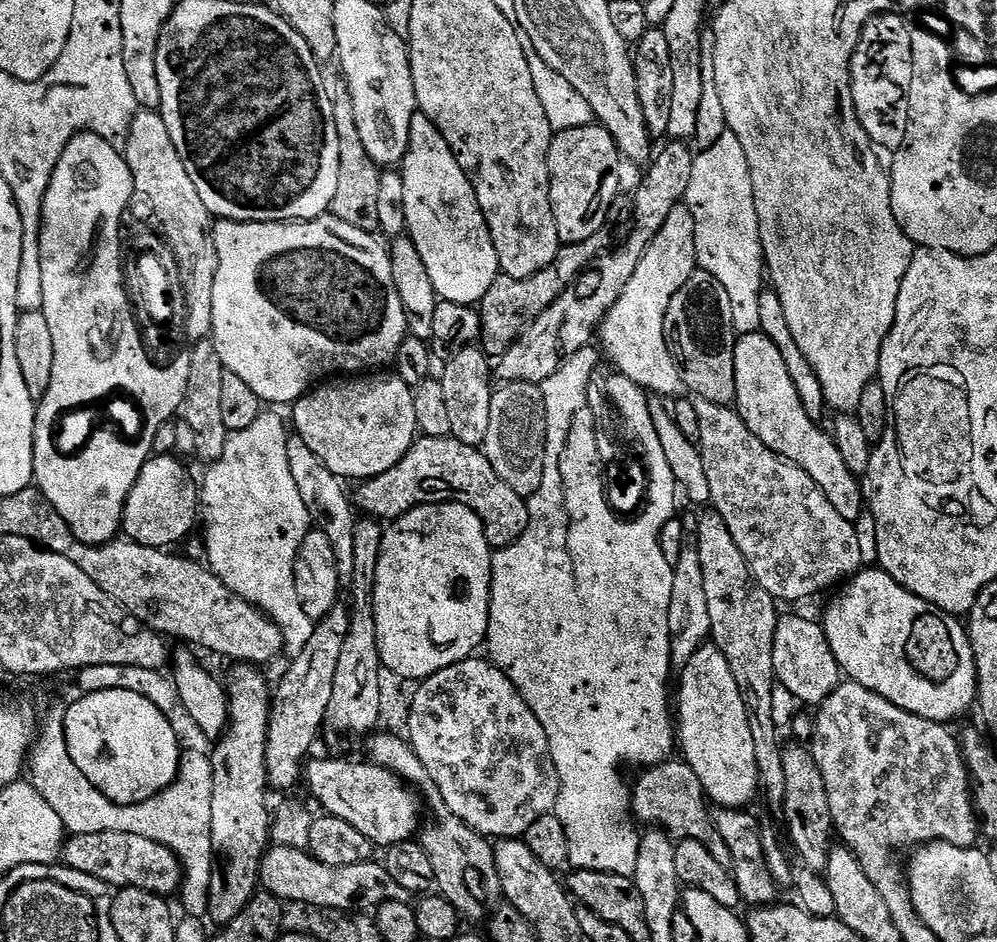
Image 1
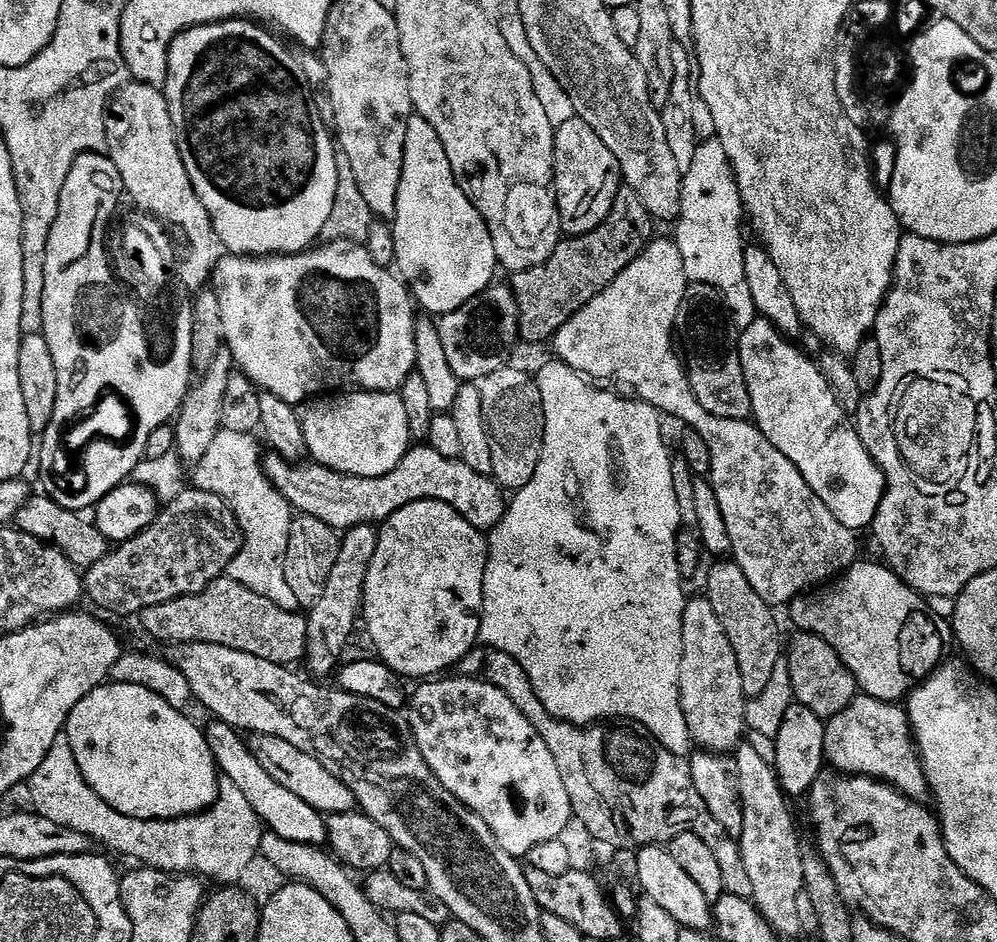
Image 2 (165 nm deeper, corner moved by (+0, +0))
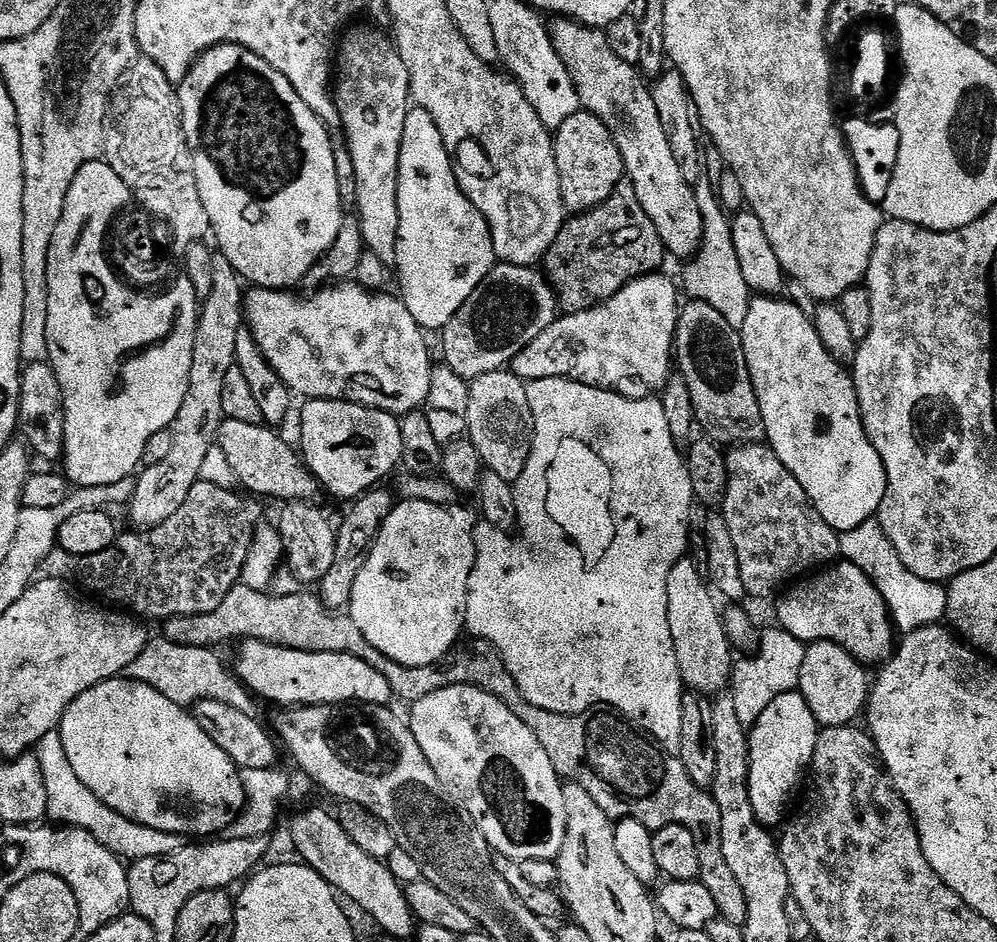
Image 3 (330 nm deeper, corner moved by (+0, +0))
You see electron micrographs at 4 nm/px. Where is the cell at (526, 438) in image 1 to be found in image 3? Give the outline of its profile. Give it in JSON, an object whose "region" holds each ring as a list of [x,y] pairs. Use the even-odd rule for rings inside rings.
{"region":[[[510,370],[482,374],[468,385],[470,410],[467,439],[478,450],[480,463],[498,478],[515,482],[526,470],[526,462],[532,449],[532,411],[528,397],[528,385]]]}

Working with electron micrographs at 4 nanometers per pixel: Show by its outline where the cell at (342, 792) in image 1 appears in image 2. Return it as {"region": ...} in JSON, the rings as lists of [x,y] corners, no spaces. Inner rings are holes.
{"region":[[[253,735],[250,740],[250,747],[254,758],[258,758],[262,770],[274,778],[274,782],[279,782],[281,786],[286,786],[286,790],[291,790],[302,798],[314,810],[321,814],[331,814],[334,812],[351,812],[357,807],[354,794],[318,758],[306,754],[306,750],[298,750],[298,746],[290,746],[286,738],[274,738],[273,736]]]}

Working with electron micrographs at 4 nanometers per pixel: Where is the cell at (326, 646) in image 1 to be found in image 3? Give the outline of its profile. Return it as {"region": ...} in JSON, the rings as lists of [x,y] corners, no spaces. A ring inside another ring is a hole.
{"region":[[[377,486],[365,492],[347,505],[348,513],[336,528],[334,566],[330,566],[330,571],[318,583],[320,601],[330,611],[339,612],[347,609],[350,598],[354,594],[354,582],[358,578],[358,573],[362,570],[362,566],[366,566],[366,558],[370,554],[372,543],[376,541],[376,535],[380,533],[384,520],[390,518],[393,507],[394,496],[392,500],[391,494],[384,489],[384,486]]]}

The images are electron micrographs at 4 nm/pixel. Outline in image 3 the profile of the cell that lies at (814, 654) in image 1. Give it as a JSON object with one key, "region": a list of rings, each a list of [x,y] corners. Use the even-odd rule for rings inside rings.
{"region":[[[829,640],[805,647],[800,671],[798,690],[810,706],[810,714],[820,723],[821,728],[847,728],[861,719],[870,691],[870,672],[859,660],[855,660],[845,648]]]}

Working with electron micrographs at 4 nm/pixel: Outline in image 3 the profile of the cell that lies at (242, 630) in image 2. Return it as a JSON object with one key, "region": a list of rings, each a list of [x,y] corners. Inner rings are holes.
{"region":[[[242,582],[233,586],[233,589],[223,599],[222,604],[212,613],[201,616],[170,617],[163,621],[162,628],[164,628],[162,636],[165,639],[186,647],[215,649],[219,646],[218,644],[228,644],[231,640],[236,640],[235,642],[257,640],[303,652],[348,652],[354,658],[362,658],[362,662],[366,662],[366,666],[374,666],[374,670],[378,670],[378,674],[382,674],[382,678],[386,678],[386,682],[390,682],[390,690],[397,701],[415,702],[426,698],[426,694],[434,694],[434,690],[442,690],[446,686],[462,686],[463,684],[494,694],[494,698],[498,698],[507,708],[514,710],[514,714],[518,714],[518,718],[522,718],[522,722],[526,722],[526,726],[530,726],[534,738],[538,738],[538,742],[542,742],[542,750],[546,750],[546,754],[550,754],[550,762],[556,768],[556,773],[565,781],[582,786],[582,790],[586,790],[586,794],[590,794],[590,798],[594,798],[594,802],[598,802],[598,806],[602,806],[602,810],[612,817],[613,821],[637,820],[642,822],[642,826],[653,830],[671,824],[686,826],[686,830],[690,830],[690,834],[694,834],[694,842],[698,842],[698,866],[700,867],[698,879],[716,899],[717,913],[723,919],[730,921],[731,924],[743,926],[746,922],[746,894],[742,894],[742,886],[738,886],[738,878],[734,878],[734,873],[730,871],[730,866],[726,866],[726,858],[722,855],[720,807],[716,805],[711,791],[699,788],[690,778],[690,774],[686,774],[686,766],[682,766],[679,755],[665,752],[663,748],[645,736],[636,725],[624,719],[613,708],[601,706],[571,716],[570,714],[554,714],[550,710],[542,710],[538,706],[526,702],[522,690],[518,690],[518,682],[514,682],[510,670],[506,670],[506,662],[502,662],[498,650],[487,640],[472,638],[469,639],[469,644],[457,643],[456,647],[451,648],[440,659],[439,664],[402,666],[398,662],[386,658],[386,654],[374,650],[374,646],[370,646],[370,642],[366,642],[366,638],[362,638],[362,630],[358,630],[358,626],[354,626],[352,617],[343,611],[330,611],[320,601],[319,595],[307,596],[307,591],[302,590],[298,594],[278,596],[271,591],[250,590],[250,586],[246,586]]]}

